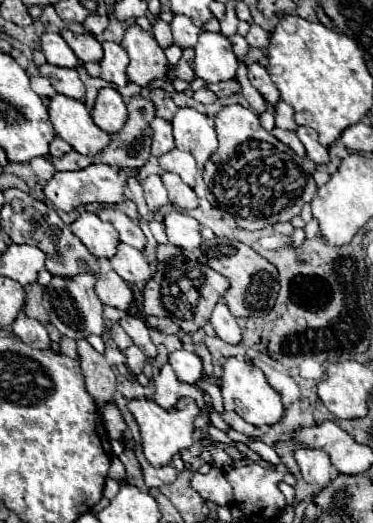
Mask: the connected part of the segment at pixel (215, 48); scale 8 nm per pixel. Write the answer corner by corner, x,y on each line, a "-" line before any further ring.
201,33
195,45
193,59
195,77
205,83
219,83
235,79
237,59
227,37
221,33

